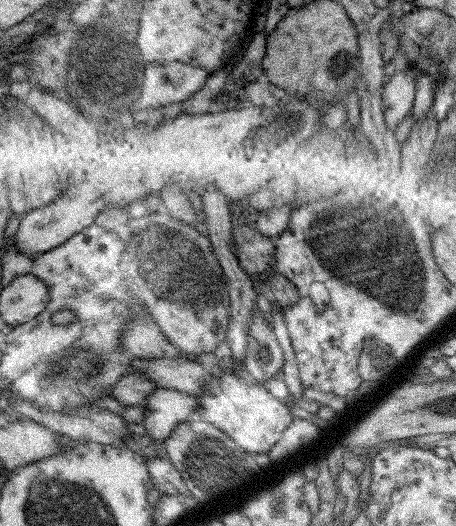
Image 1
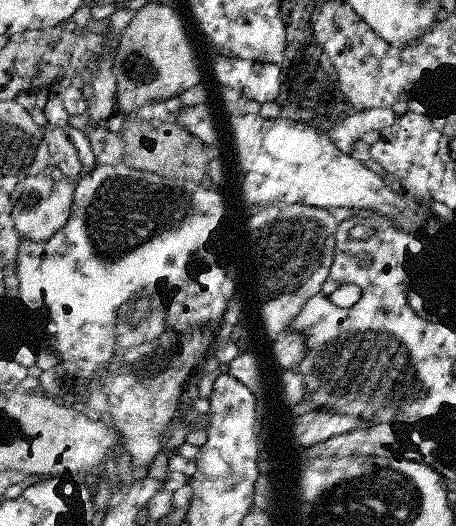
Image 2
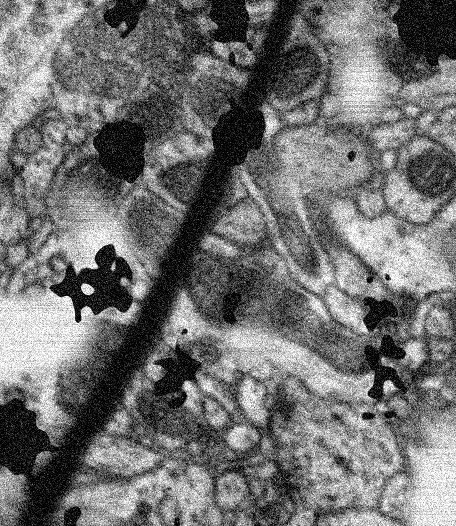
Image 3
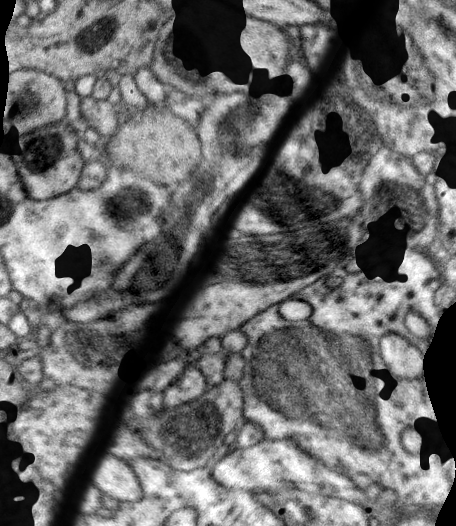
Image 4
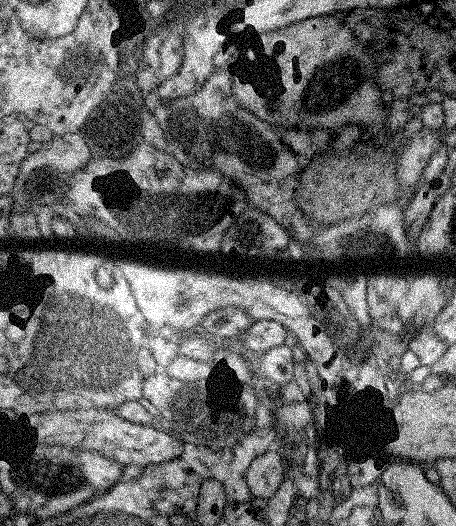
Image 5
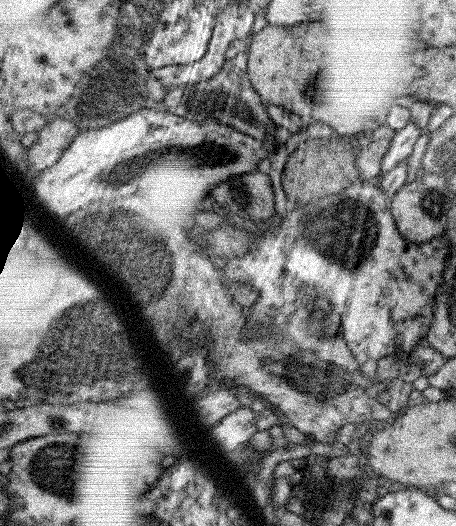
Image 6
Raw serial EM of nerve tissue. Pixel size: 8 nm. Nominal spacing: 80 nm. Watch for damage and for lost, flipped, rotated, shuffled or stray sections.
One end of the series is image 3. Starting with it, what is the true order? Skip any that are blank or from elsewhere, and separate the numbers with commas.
3, 4, 5, 6, 2, 1

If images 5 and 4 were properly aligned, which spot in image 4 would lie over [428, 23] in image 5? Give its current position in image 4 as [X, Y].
[126, 0]

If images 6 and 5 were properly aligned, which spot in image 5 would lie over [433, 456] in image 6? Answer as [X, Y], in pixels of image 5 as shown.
[420, 435]

